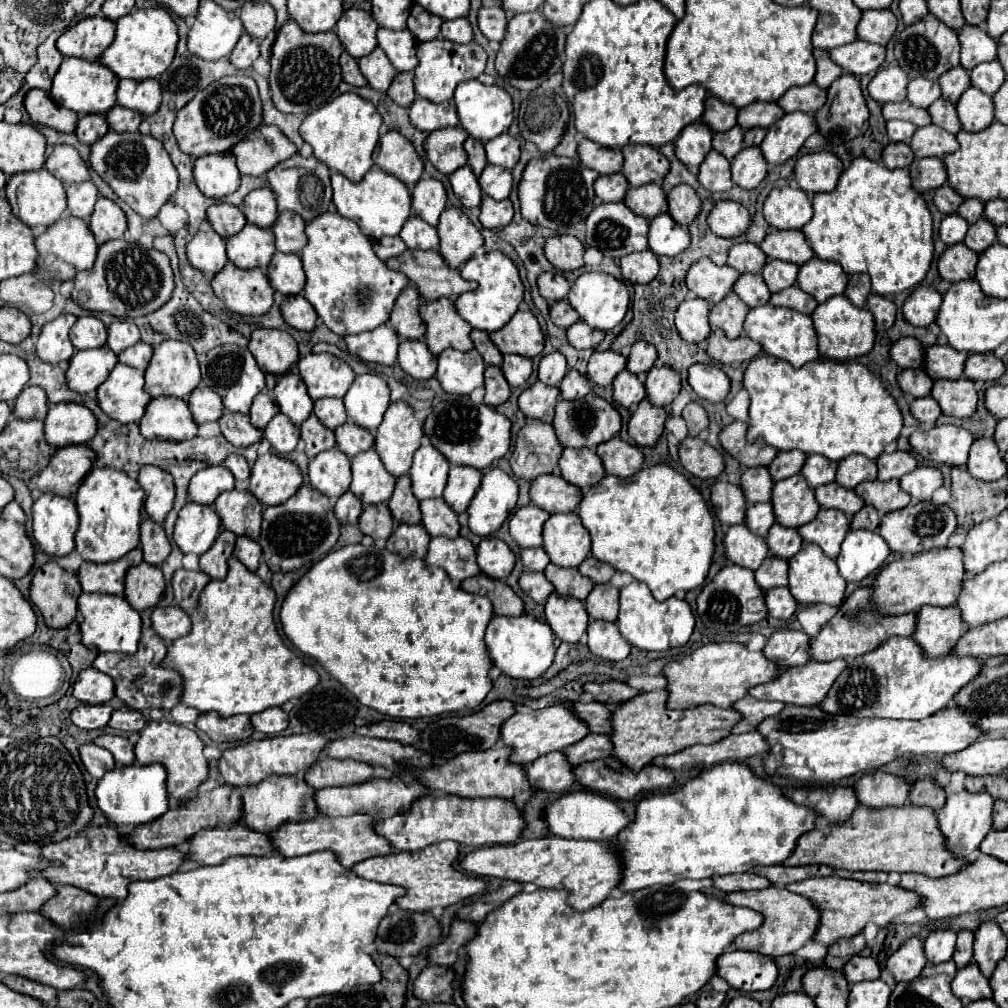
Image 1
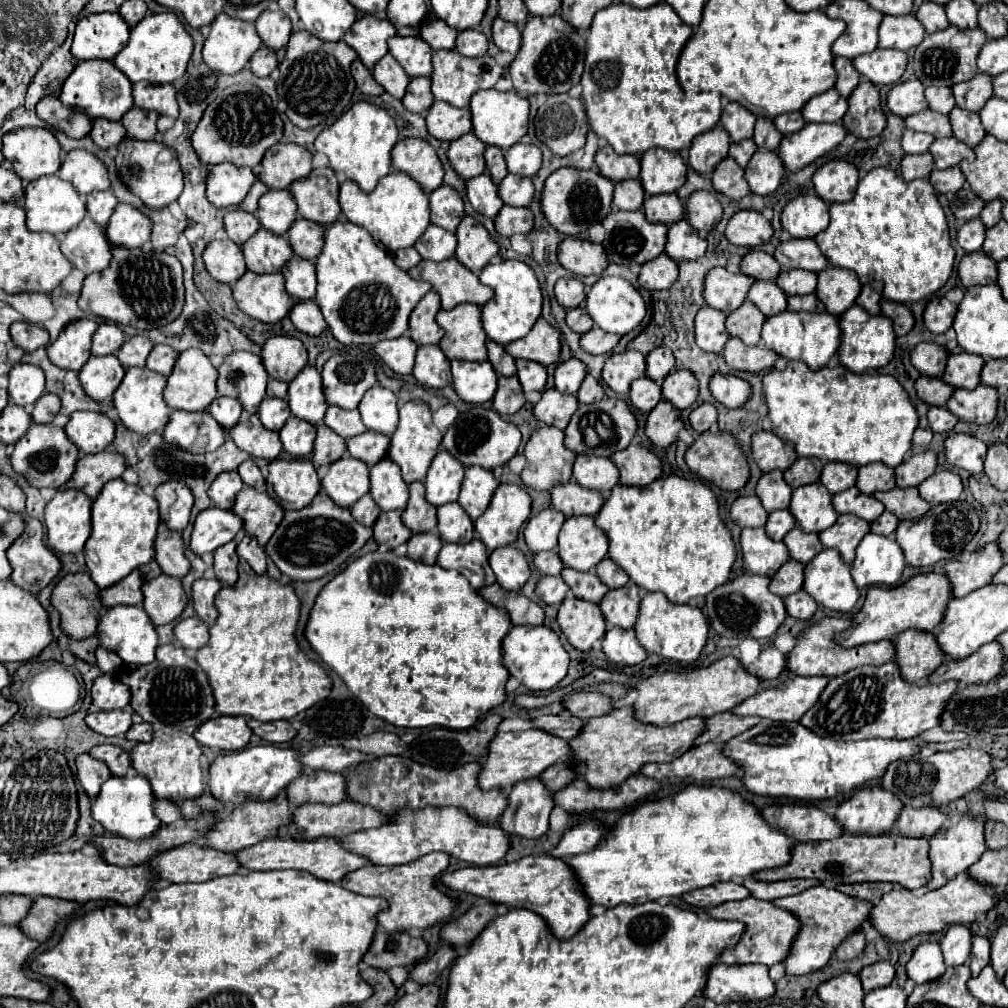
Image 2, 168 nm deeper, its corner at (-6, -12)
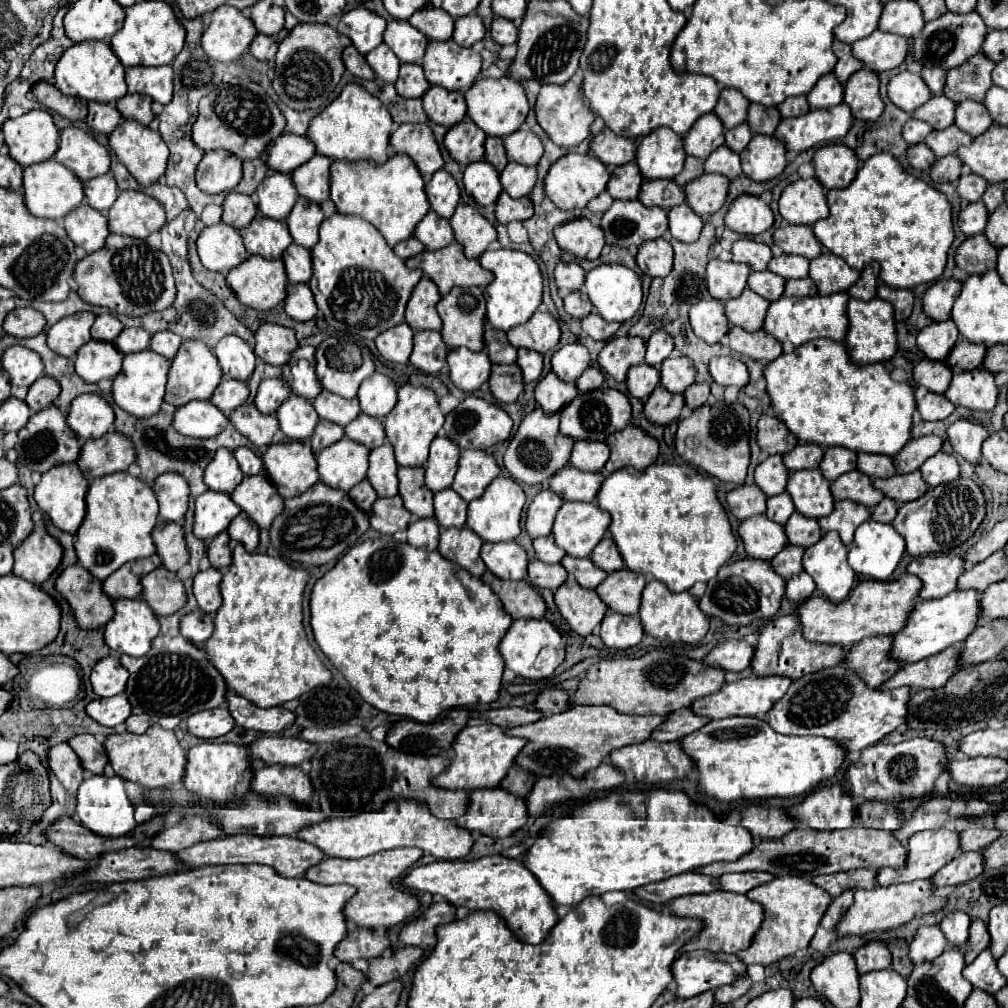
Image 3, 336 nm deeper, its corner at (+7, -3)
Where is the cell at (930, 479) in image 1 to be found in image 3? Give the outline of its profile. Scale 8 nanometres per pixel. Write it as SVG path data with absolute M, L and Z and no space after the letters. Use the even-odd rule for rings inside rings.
M938 452L920 466L920 472L922 472L922 478L926 480L926 484L934 488L938 484L946 484L946 482L952 482L954 478L958 478L960 468L958 468L958 462L954 456Z

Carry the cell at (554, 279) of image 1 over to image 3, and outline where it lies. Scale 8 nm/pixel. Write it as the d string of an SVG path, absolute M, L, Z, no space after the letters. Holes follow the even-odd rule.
M560 262L554 270L554 280L560 292L578 290L584 284L584 270L576 262Z

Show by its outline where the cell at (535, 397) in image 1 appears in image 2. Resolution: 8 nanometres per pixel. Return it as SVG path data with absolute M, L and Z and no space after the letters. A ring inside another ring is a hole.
M547 389L543 391L543 397L535 405L533 413L541 423L565 429L573 413L577 411L577 407L579 407L579 401L575 395L565 395L565 393L559 393L557 389Z

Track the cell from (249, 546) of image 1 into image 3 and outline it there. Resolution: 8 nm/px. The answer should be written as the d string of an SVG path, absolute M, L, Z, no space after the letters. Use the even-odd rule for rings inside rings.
M238 514L228 526L228 534L232 540L240 542L248 552L254 552L258 546L258 526L246 516Z

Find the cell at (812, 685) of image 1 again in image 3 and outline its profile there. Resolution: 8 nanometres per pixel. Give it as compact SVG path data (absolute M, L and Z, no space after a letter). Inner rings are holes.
M752 676L752 678L744 678L732 684L724 684L724 688L718 694L712 696L704 696L702 700L696 700L692 704L692 710L700 716L708 716L712 720L718 718L728 718L728 716L758 716L762 718L772 706L774 702L778 702L788 686L792 684L790 678L782 678L782 676Z

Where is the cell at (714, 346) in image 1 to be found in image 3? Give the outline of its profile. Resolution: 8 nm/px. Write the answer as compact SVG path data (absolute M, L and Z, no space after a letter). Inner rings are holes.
M730 328L730 332L726 334L726 342L734 352L750 356L754 360L762 358L762 360L772 362L774 358L782 354L782 344L766 336L766 332L762 330L746 332L742 328Z

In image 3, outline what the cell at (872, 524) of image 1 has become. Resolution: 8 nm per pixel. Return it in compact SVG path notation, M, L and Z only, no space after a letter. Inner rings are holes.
M884 498L880 504L876 504L876 506L872 508L870 518L876 520L876 522L892 522L894 516L896 516L896 510L898 510L896 502L890 500L890 498Z

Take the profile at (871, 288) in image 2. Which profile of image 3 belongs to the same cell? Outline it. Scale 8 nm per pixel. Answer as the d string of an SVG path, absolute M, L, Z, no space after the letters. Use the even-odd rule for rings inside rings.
M866 266L860 274L860 280L848 290L850 298L860 298L860 300L872 300L876 296L876 284L878 278L876 278L876 272L872 266Z

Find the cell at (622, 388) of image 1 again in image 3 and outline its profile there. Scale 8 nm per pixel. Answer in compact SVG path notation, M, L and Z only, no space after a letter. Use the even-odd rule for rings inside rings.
M638 364L630 368L630 372L626 374L626 388L630 396L638 400L646 400L650 392L658 386L658 380L660 380L658 368L648 366L648 364Z

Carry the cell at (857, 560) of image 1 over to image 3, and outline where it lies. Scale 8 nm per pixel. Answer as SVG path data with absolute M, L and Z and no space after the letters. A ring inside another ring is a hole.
M866 520L848 548L848 564L856 574L888 580L904 554L904 540L890 524Z

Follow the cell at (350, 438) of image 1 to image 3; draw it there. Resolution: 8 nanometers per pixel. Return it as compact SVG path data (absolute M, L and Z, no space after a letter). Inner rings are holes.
M360 414L356 420L352 420L348 426L344 426L346 438L354 440L358 444L364 444L366 448L374 448L376 444L386 442L384 426L380 420L374 420L366 414Z

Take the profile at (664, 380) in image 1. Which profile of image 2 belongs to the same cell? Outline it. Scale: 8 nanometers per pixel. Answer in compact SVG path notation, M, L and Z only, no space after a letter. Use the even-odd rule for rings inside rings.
M675 369L663 381L663 399L671 401L677 409L687 409L697 401L699 381L689 369Z

